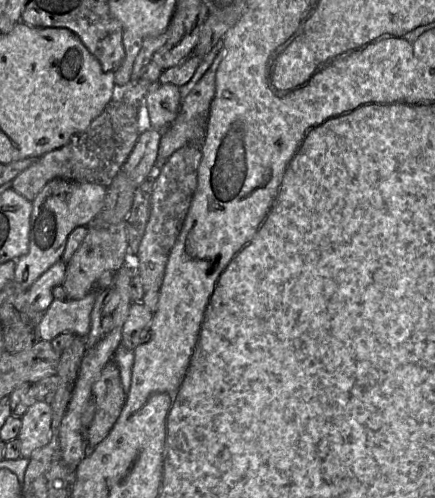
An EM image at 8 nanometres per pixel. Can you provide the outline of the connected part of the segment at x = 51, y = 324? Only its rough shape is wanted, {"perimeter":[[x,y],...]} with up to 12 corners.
{"perimeter":[[95,292],[54,299],[39,325],[40,339],[62,333],[86,338]]}

